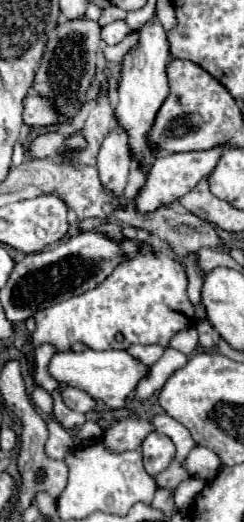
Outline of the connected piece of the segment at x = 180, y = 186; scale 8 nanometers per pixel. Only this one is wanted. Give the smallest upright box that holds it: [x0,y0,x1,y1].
[137,145,223,213]

